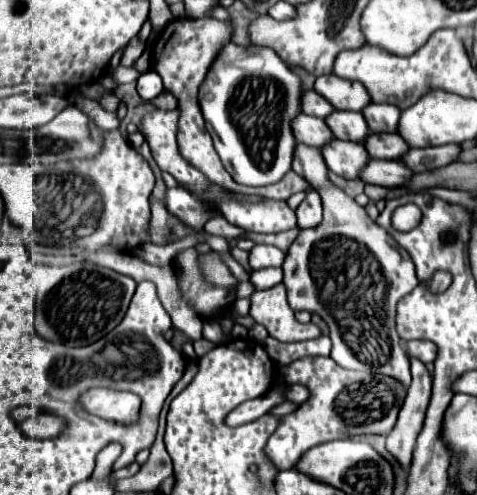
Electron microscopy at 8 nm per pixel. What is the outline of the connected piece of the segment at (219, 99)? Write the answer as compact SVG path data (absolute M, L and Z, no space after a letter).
M229 42L225 50L217 56L217 62L211 66L205 82L199 90L199 104L207 122L207 130L215 142L215 150L223 160L225 170L237 178L239 184L247 186L265 186L279 182L285 172L291 170L295 154L295 136L291 122L301 114L301 96L303 86L301 78L271 50L265 46L237 46Z

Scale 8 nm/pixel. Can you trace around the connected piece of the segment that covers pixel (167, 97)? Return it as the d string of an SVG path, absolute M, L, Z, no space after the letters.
M164 91L163 94L159 94L155 100L151 100L157 108L163 108L163 110L173 110L177 108L175 105L175 99L170 92Z

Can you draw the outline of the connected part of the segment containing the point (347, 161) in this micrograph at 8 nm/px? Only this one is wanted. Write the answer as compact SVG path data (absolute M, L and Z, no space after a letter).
M337 140L337 142L333 142L333 146L329 146L329 150L325 150L323 158L331 172L335 172L347 180L355 180L355 178L359 178L361 170L367 166L369 152L367 152L365 144Z

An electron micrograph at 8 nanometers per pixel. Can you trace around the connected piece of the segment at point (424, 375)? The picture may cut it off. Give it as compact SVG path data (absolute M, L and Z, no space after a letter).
M413 356L411 360L411 374L413 382L407 390L407 398L401 406L399 418L395 428L387 436L387 448L389 452L405 466L409 468L411 464L411 452L415 446L415 438L421 432L423 420L425 420L425 410L431 398L431 374L427 372L425 364Z

